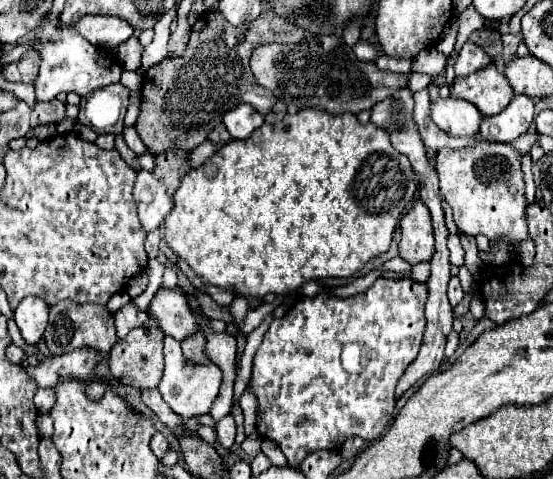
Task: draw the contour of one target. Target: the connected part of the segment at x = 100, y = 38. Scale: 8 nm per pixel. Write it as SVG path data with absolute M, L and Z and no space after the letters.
M85 16L73 24L67 24L65 28L77 30L91 44L97 44L97 48L117 46L133 36L131 24L115 16Z

